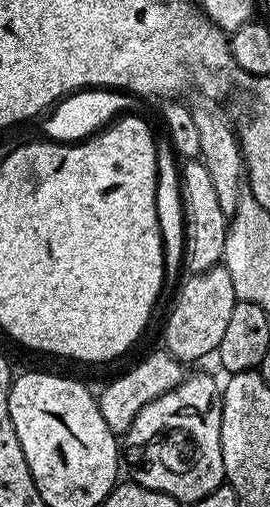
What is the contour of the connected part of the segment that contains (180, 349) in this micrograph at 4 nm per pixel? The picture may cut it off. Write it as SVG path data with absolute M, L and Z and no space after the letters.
M215 267L203 273L192 273L178 289L178 298L174 301L174 310L166 317L165 352L183 363L198 361L217 350L220 339L224 339L224 330L232 315L235 303L232 275L225 267Z

